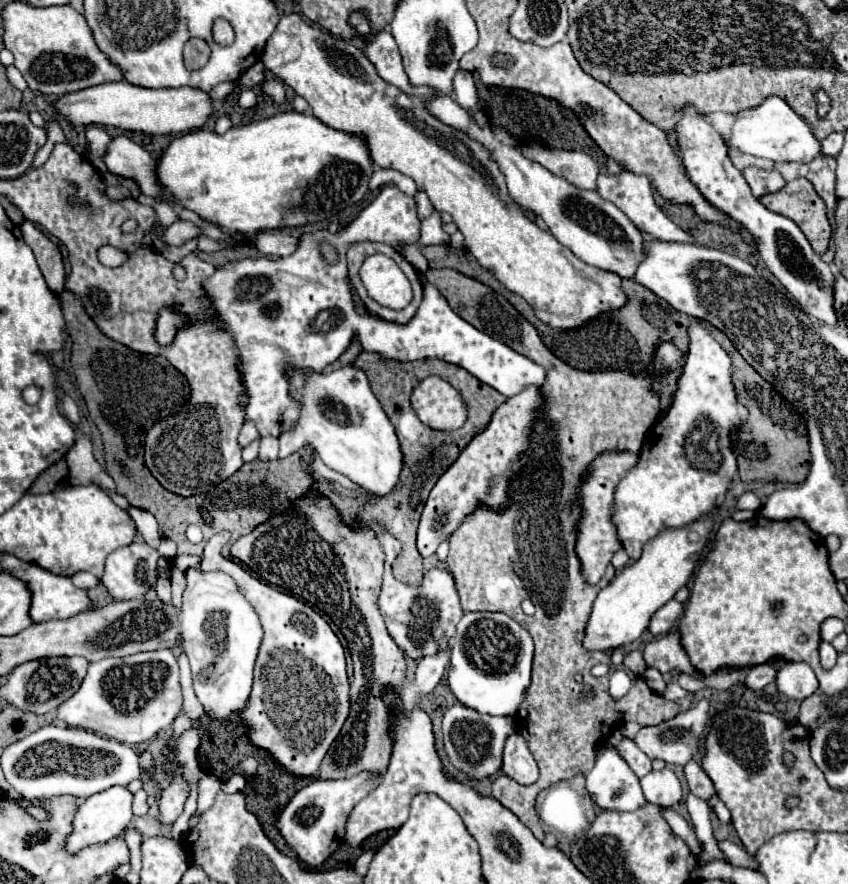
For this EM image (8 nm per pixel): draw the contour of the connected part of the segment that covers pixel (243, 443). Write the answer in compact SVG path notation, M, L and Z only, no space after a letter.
M246 422L244 426L242 426L242 430L240 430L240 436L238 436L238 444L240 444L240 448L246 448L250 442L254 442L258 438L258 430L256 430L256 426L252 424L252 422Z

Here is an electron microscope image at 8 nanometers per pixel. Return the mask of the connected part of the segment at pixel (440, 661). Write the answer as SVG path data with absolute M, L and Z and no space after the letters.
M444 650L444 652L438 652L436 656L430 656L430 658L426 656L418 662L414 680L408 686L404 686L404 690L402 690L402 704L404 704L406 712L416 708L424 696L434 692L436 684L440 682L442 674L448 666L448 658L450 658L450 650Z

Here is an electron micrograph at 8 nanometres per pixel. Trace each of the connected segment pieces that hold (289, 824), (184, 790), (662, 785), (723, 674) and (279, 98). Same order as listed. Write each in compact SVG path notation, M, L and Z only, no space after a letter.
M358 772L352 778L344 780L312 780L308 786L304 786L296 796L288 802L288 806L280 812L276 828L288 842L288 846L298 854L298 860L306 864L308 868L318 868L324 864L324 860L342 844L344 840L344 826L346 818L352 812L352 808L368 796L382 780L382 774L378 772Z
M174 778L166 790L162 790L158 798L158 812L160 812L160 822L162 824L174 824L176 818L182 814L184 802L188 798L190 788L182 778Z
M664 768L660 772L652 770L644 778L640 778L640 784L642 784L642 792L644 792L646 800L652 804L658 804L662 808L670 808L670 806L678 804L682 798L680 780L668 768Z
M722 668L720 672L714 672L710 676L704 676L704 684L712 690L728 690L734 684L744 684L746 674L750 668Z
M266 80L266 82L262 84L262 88L264 88L264 92L266 92L268 96L272 96L276 102L284 102L284 86L282 86L280 80Z

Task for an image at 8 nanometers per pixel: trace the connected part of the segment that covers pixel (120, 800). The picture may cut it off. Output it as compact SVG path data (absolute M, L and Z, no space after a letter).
M112 786L104 792L98 792L90 796L76 812L74 822L72 822L72 832L66 838L64 850L68 854L76 854L82 848L88 848L92 844L104 844L108 840L118 838L130 824L132 820L132 794L124 786Z

